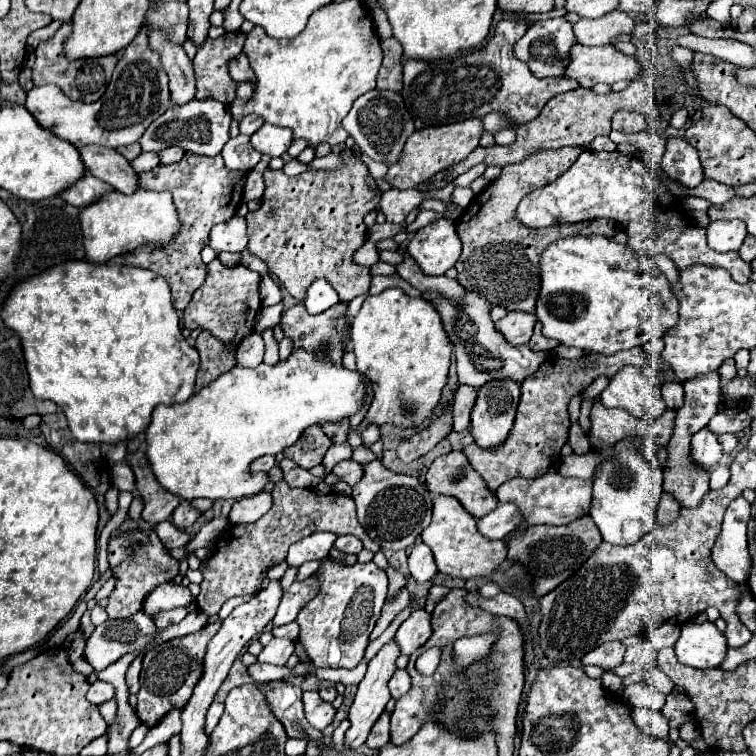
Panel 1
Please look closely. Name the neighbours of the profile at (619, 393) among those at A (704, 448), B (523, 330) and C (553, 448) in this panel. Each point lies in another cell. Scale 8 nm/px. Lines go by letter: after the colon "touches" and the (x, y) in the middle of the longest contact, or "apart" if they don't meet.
A: apart
B: apart
C: touches (627, 365)

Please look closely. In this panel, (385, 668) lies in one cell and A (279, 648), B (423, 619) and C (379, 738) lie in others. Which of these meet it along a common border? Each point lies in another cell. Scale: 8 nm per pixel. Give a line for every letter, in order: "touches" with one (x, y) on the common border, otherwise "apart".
A: apart
B: touches (397, 646)
C: touches (373, 725)

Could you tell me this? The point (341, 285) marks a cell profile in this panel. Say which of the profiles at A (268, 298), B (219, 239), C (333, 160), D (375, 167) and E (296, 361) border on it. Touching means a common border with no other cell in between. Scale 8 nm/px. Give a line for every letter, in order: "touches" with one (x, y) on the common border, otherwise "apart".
A: touches (276, 280)
B: touches (247, 231)
C: touches (328, 169)
D: touches (366, 166)
E: apart

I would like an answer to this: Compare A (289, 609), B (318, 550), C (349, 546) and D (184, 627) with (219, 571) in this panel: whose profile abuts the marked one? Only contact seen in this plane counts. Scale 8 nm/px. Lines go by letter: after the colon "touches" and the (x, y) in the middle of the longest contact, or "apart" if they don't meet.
A: apart
B: touches (307, 535)
C: touches (355, 536)
D: touches (203, 611)

